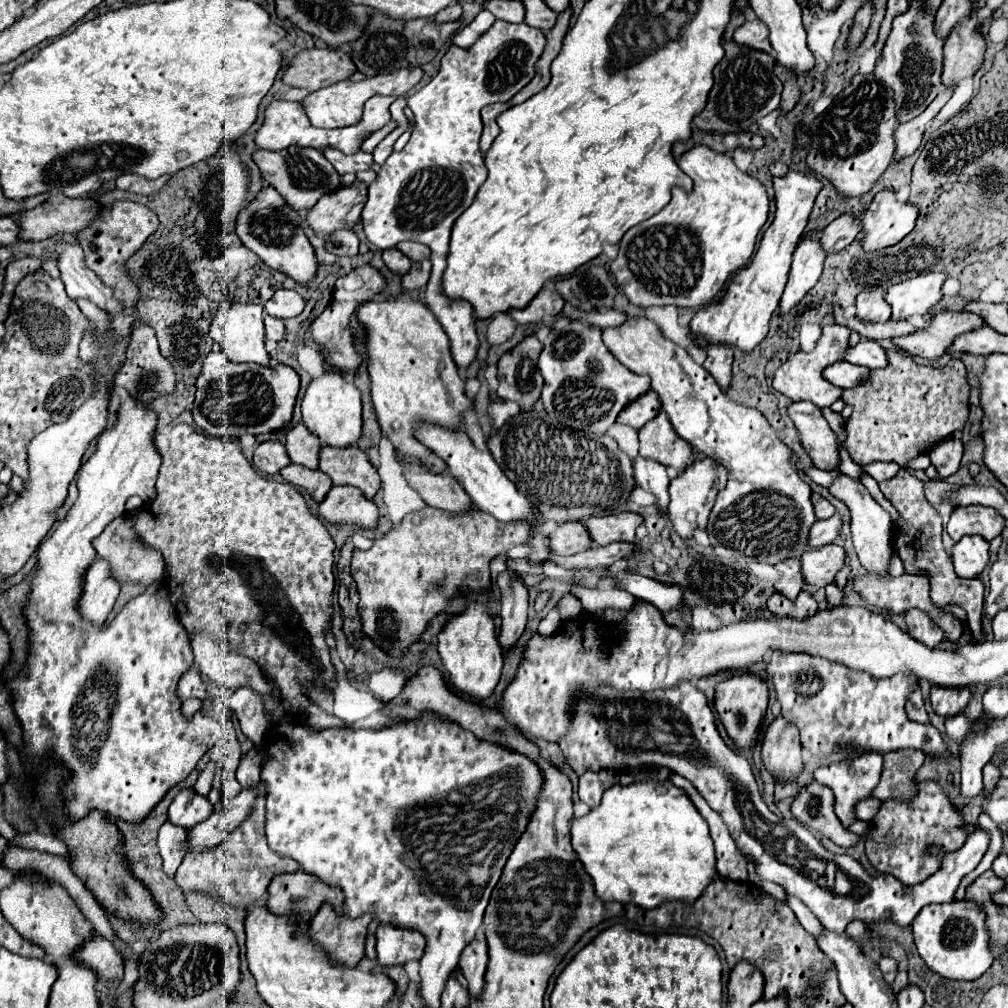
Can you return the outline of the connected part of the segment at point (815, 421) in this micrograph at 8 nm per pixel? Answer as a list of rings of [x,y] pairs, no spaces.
[[[793,402],[789,406],[789,416],[795,422],[799,440],[813,458],[815,466],[821,470],[839,470],[839,440],[821,410],[811,402]]]

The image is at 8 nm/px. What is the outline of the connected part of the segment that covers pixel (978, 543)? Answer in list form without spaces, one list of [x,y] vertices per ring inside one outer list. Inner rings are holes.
[[[963,536],[953,548],[953,566],[961,578],[977,578],[989,564],[989,542],[981,536]]]

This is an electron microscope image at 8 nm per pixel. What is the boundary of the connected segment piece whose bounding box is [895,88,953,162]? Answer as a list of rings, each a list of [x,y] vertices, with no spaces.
[[[943,88],[939,92],[939,96],[927,106],[927,110],[923,114],[897,126],[897,130],[895,130],[895,160],[897,162],[911,156],[919,148],[923,132],[925,132],[925,124],[935,118],[935,114],[945,106],[945,102],[951,98],[951,94],[953,94],[953,90]]]

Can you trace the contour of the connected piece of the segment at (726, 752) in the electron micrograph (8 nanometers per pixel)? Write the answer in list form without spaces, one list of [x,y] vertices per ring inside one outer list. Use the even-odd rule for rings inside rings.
[[[689,682],[669,690],[651,692],[617,692],[611,688],[599,688],[591,696],[579,700],[579,706],[573,710],[573,726],[557,744],[577,776],[587,770],[597,772],[603,768],[625,770],[635,766],[667,766],[675,774],[691,780],[709,806],[721,814],[737,848],[755,864],[755,872],[763,880],[781,884],[791,896],[809,906],[823,926],[835,934],[843,934],[851,920],[865,920],[867,924],[893,920],[899,926],[909,926],[923,906],[951,902],[961,878],[975,870],[989,846],[989,834],[979,826],[959,852],[947,852],[943,846],[927,846],[927,854],[939,858],[941,868],[921,884],[907,886],[891,874],[871,876],[847,854],[829,852],[795,818],[789,818],[789,824],[783,824],[779,830],[781,820],[763,802],[747,758],[727,748],[715,728],[715,718],[705,694]],[[819,860],[833,862],[841,868],[855,882],[855,890],[841,896],[831,888],[821,886],[817,876]]]

